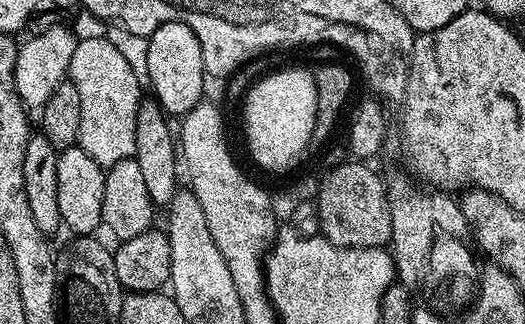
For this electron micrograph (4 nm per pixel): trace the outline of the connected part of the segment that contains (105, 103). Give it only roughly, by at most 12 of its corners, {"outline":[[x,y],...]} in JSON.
{"outline":[[81,38],[79,147],[106,170],[137,154],[143,95],[132,62]]}

